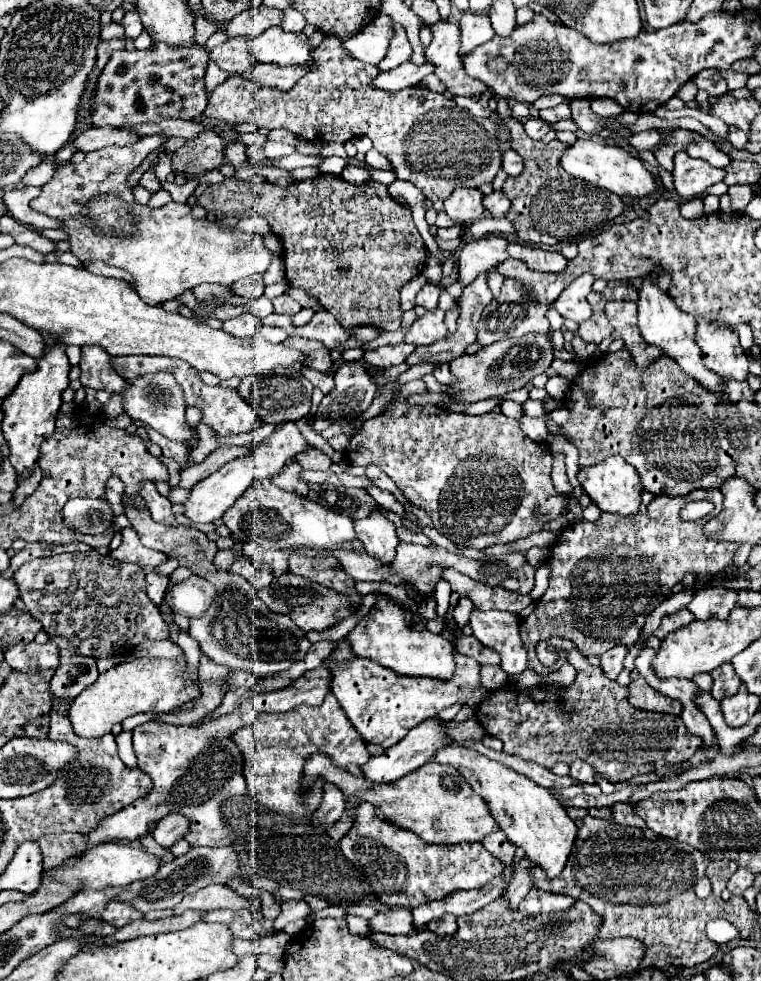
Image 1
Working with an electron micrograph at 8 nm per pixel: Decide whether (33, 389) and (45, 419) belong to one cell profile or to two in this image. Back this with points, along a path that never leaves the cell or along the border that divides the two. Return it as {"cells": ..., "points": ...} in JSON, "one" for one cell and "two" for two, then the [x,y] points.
{"cells":"one","points":[[40,403]]}

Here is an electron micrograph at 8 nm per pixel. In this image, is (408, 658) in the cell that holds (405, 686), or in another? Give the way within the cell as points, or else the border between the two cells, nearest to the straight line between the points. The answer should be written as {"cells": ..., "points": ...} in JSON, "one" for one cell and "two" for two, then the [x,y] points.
{"cells":"two","points":[[369,659],[372,662],[379,663],[380,666],[387,667],[388,670],[394,671],[397,675],[412,678],[435,678],[446,682]]}

